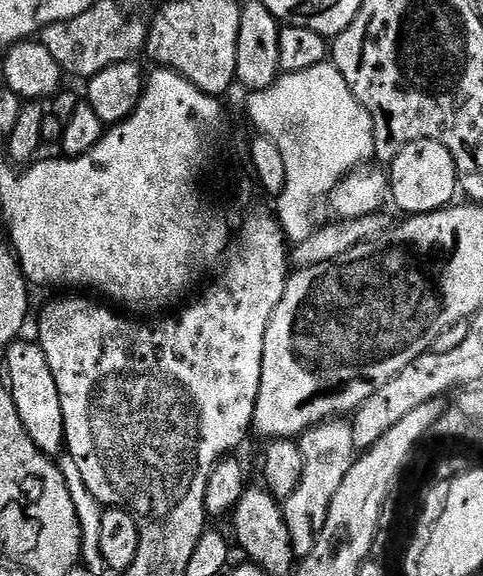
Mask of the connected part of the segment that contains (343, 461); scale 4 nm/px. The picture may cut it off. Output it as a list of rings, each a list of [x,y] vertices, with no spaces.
[[[327,420],[310,430],[305,430],[297,439],[300,456],[304,456],[304,472],[296,492],[281,503],[282,515],[288,524],[288,536],[294,549],[295,559],[301,560],[312,552],[318,534],[328,520],[328,508],[332,508],[332,496],[340,489],[348,468],[352,468],[356,457],[356,447],[352,436],[352,425],[346,420]]]

